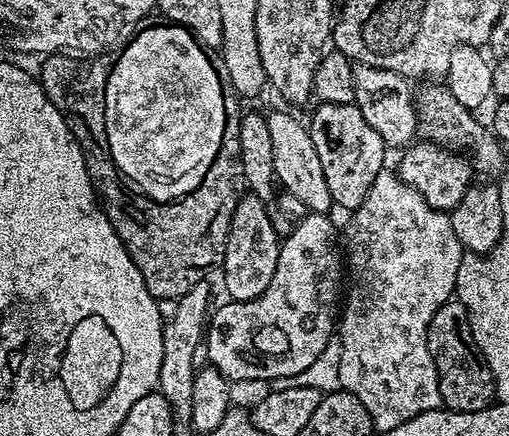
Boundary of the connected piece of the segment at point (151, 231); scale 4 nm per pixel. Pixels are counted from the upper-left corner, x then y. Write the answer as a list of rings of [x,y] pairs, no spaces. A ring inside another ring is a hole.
[[[69,52],[50,54],[42,61],[45,63],[41,66],[41,74],[39,73],[41,87],[45,89],[45,94],[51,100],[51,104],[55,104],[55,108],[59,108],[67,128],[71,128],[75,140],[81,146],[81,151],[85,154],[89,178],[93,181],[93,189],[100,195],[99,201],[106,216],[109,217],[109,223],[115,228],[119,240],[127,248],[135,268],[139,268],[139,272],[143,276],[143,284],[147,284],[147,292],[151,292],[151,296],[158,300],[181,298],[192,286],[206,281],[209,275],[205,274],[211,273],[216,266],[218,269],[224,263],[225,245],[229,239],[229,229],[231,228],[231,216],[247,190],[245,187],[245,162],[241,159],[241,142],[237,136],[230,137],[215,156],[207,176],[199,184],[199,188],[195,188],[180,200],[155,202],[140,192],[129,194],[130,187],[121,171],[117,169],[107,140],[105,82],[110,77],[110,73],[105,62],[93,61],[101,60],[86,60],[84,57],[74,56]]]

